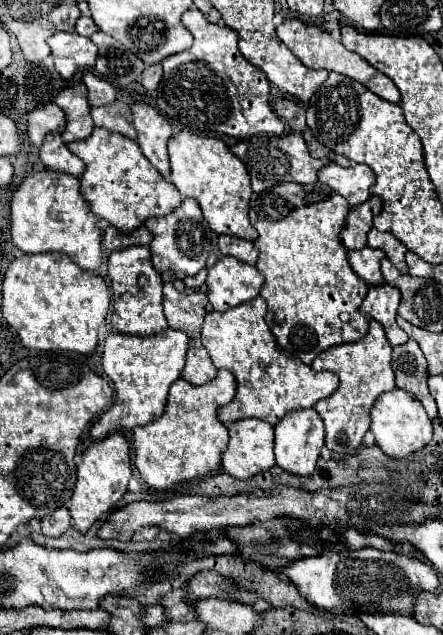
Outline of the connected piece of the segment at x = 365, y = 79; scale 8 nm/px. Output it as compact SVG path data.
M287 19L283 21L277 29L277 37L291 49L291 53L307 67L311 69L327 69L327 71L337 71L341 75L347 75L359 83L363 83L369 91L373 91L375 95L379 95L381 99L389 101L389 103L399 103L399 89L395 87L395 83L391 83L391 79L387 79L387 75L383 75L381 71L369 67L367 61L363 61L363 57L351 53L349 49L345 49L339 41L335 41L327 31L315 27L315 25L307 25L299 19Z

